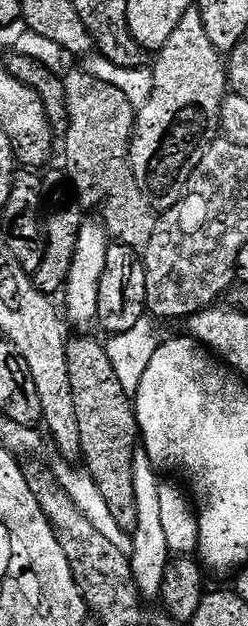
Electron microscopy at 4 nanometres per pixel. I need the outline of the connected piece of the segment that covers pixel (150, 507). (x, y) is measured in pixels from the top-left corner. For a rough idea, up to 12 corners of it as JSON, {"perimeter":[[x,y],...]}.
{"perimeter":[[134,450],[138,525],[129,558],[143,598],[157,598],[172,554],[160,523],[160,473]]}

